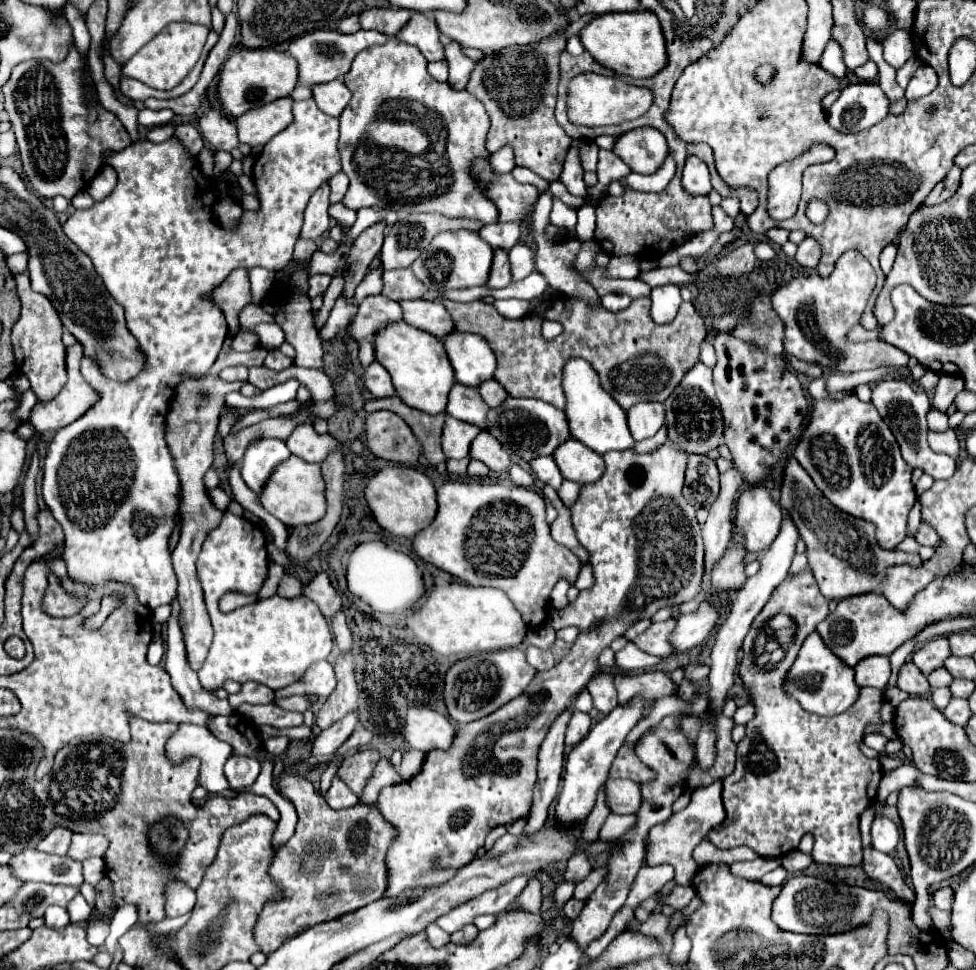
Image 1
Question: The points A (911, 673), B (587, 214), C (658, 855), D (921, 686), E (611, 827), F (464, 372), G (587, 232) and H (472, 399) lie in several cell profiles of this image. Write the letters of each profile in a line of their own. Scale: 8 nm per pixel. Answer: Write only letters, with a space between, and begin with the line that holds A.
A D
B G
C
E
F
H

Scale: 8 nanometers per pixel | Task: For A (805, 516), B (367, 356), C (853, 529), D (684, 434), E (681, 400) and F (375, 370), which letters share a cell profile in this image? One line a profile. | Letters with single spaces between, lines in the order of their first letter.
A C
B
D E
F

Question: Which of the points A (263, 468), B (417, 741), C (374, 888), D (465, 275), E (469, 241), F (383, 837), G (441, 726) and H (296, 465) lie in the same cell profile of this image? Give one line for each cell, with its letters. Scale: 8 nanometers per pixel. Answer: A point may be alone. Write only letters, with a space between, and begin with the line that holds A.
A
B G
C F
D E
H

